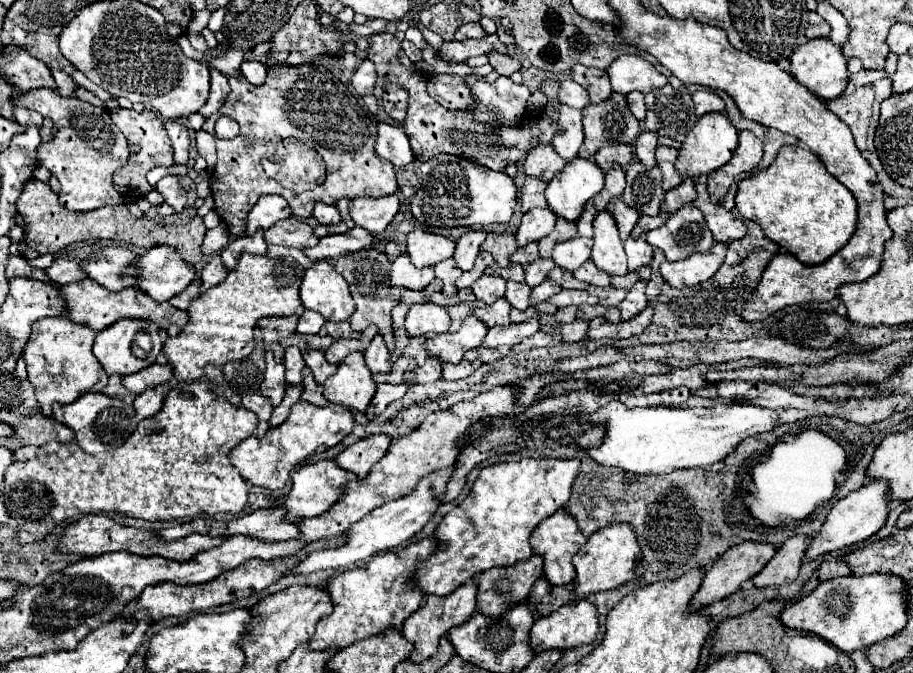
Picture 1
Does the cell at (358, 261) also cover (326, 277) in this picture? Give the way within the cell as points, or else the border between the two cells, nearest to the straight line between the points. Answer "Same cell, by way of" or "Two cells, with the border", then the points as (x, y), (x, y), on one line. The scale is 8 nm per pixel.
Two cells, with the border (334, 264), (335, 270), (343, 276), (348, 284), (351, 296), (356, 304), (355, 313), (348, 321)

